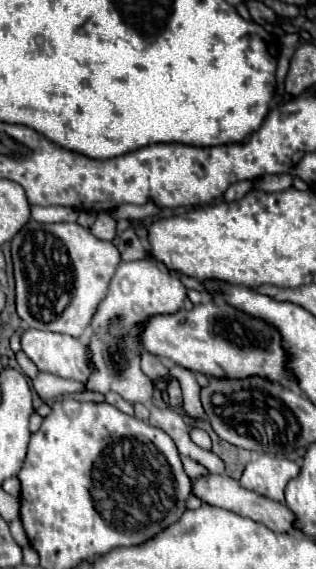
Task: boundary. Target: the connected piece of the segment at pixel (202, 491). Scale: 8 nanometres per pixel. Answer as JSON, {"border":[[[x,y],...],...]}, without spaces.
{"border":[[[201,475],[197,479],[193,479],[193,495],[199,497],[203,503],[207,505],[213,505],[213,507],[221,507],[221,509],[227,509],[227,511],[233,511],[241,517],[249,517],[257,523],[263,523],[265,527],[269,527],[271,531],[279,531],[279,533],[297,533],[293,529],[293,513],[287,509],[287,505],[283,503],[275,503],[255,491],[249,491],[249,489],[243,489],[239,481],[235,479],[227,479],[227,477],[221,477],[221,475]]]}

